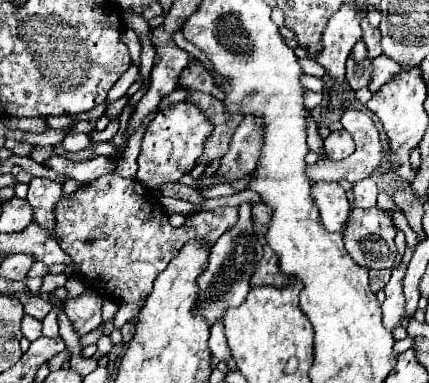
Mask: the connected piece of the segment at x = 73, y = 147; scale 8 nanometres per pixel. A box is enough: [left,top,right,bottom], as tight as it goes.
[62,133,90,151]

